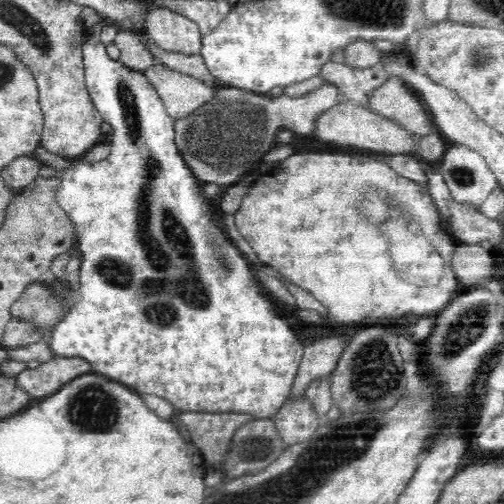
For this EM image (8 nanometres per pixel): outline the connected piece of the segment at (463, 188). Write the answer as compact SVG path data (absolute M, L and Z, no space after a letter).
M448 142L439 171L450 189L452 200L474 208L490 196L499 186L485 158L463 144Z

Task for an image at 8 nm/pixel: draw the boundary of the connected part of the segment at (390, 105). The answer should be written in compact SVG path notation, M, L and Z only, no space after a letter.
M390 77L388 82L374 88L365 107L397 122L408 135L418 138L435 131L430 113L400 77Z

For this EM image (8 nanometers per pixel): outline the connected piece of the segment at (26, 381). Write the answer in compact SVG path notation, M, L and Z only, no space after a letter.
M56 356L39 367L15 375L18 386L31 398L43 398L55 393L63 384L92 371L92 365L78 356Z

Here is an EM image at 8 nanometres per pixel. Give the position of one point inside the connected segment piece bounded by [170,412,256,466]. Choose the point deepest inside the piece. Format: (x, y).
(211, 432)

